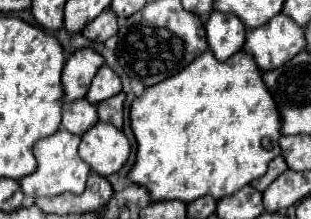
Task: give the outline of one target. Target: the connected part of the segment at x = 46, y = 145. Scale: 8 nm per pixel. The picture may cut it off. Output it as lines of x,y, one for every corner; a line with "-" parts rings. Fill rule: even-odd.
59,128
55,134
39,140
33,148
39,166
31,176
21,178
21,188
23,188
25,196
33,196
33,198
37,198
37,196
59,196
65,192
81,194
85,190
89,166
77,154
79,142
81,142
81,138
67,132
65,128

